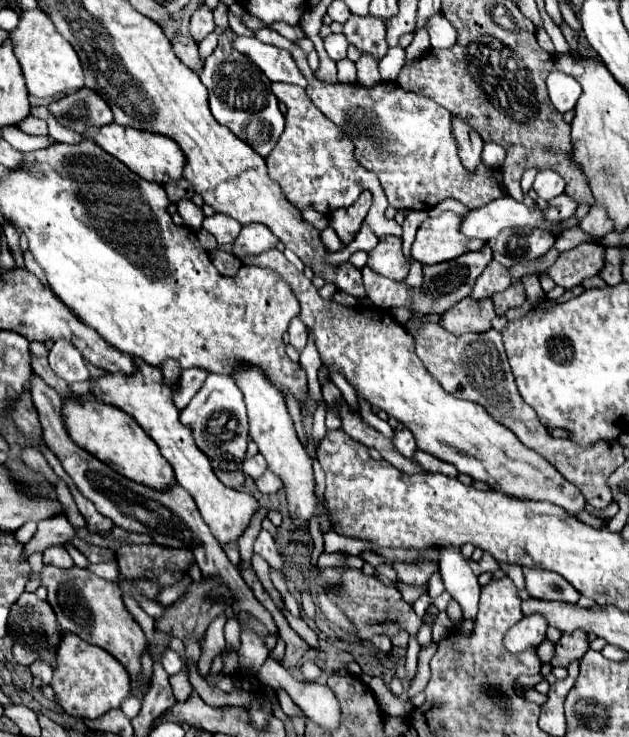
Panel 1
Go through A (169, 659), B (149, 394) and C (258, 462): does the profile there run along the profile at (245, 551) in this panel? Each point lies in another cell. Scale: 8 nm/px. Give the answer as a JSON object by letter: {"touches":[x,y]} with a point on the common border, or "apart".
{"A":"apart","B":{"touches":[249,523]},"C":"apart"}

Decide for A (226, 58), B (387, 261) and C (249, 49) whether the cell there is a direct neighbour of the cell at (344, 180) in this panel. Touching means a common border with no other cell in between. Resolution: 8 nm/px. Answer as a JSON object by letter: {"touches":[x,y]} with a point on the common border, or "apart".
{"A":{"touches":[278,137]},"B":{"touches":[390,234]},"C":{"touches":[289,83]}}

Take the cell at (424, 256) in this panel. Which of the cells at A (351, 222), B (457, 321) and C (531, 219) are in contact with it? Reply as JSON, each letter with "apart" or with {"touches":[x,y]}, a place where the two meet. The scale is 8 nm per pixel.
{"A":"apart","B":"apart","C":{"touches":[469,236]}}

